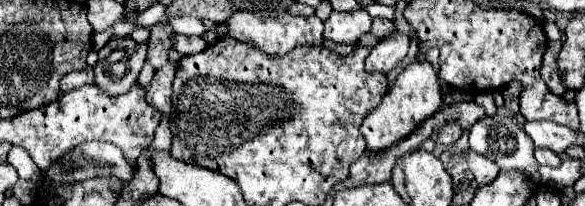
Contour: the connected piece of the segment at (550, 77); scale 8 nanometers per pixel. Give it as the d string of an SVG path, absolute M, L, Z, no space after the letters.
M556 41L556 43L548 45L548 49L544 53L544 63L542 63L542 69L540 69L540 73L544 75L544 81L548 83L550 91L556 91L556 95L562 95L566 91L564 83L558 77L558 63L556 63L560 47L562 47L562 41Z

